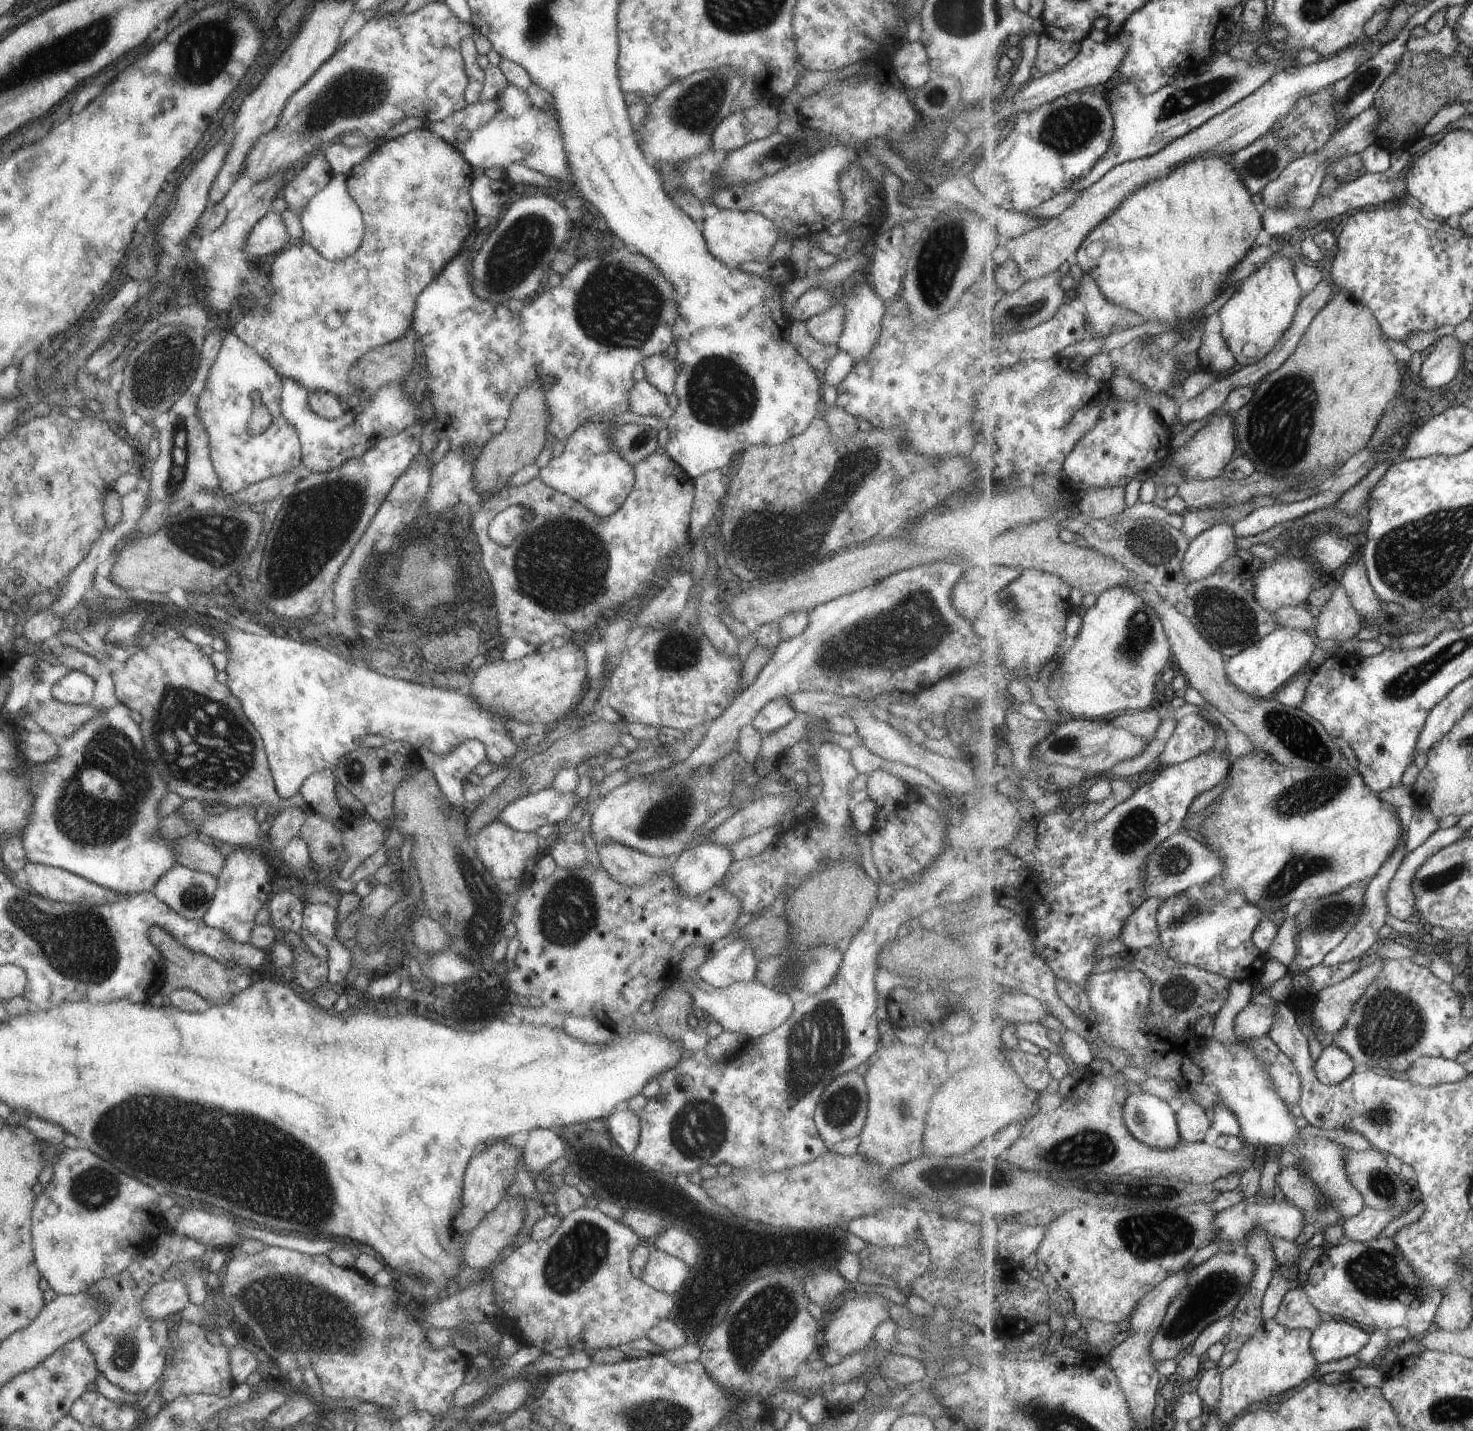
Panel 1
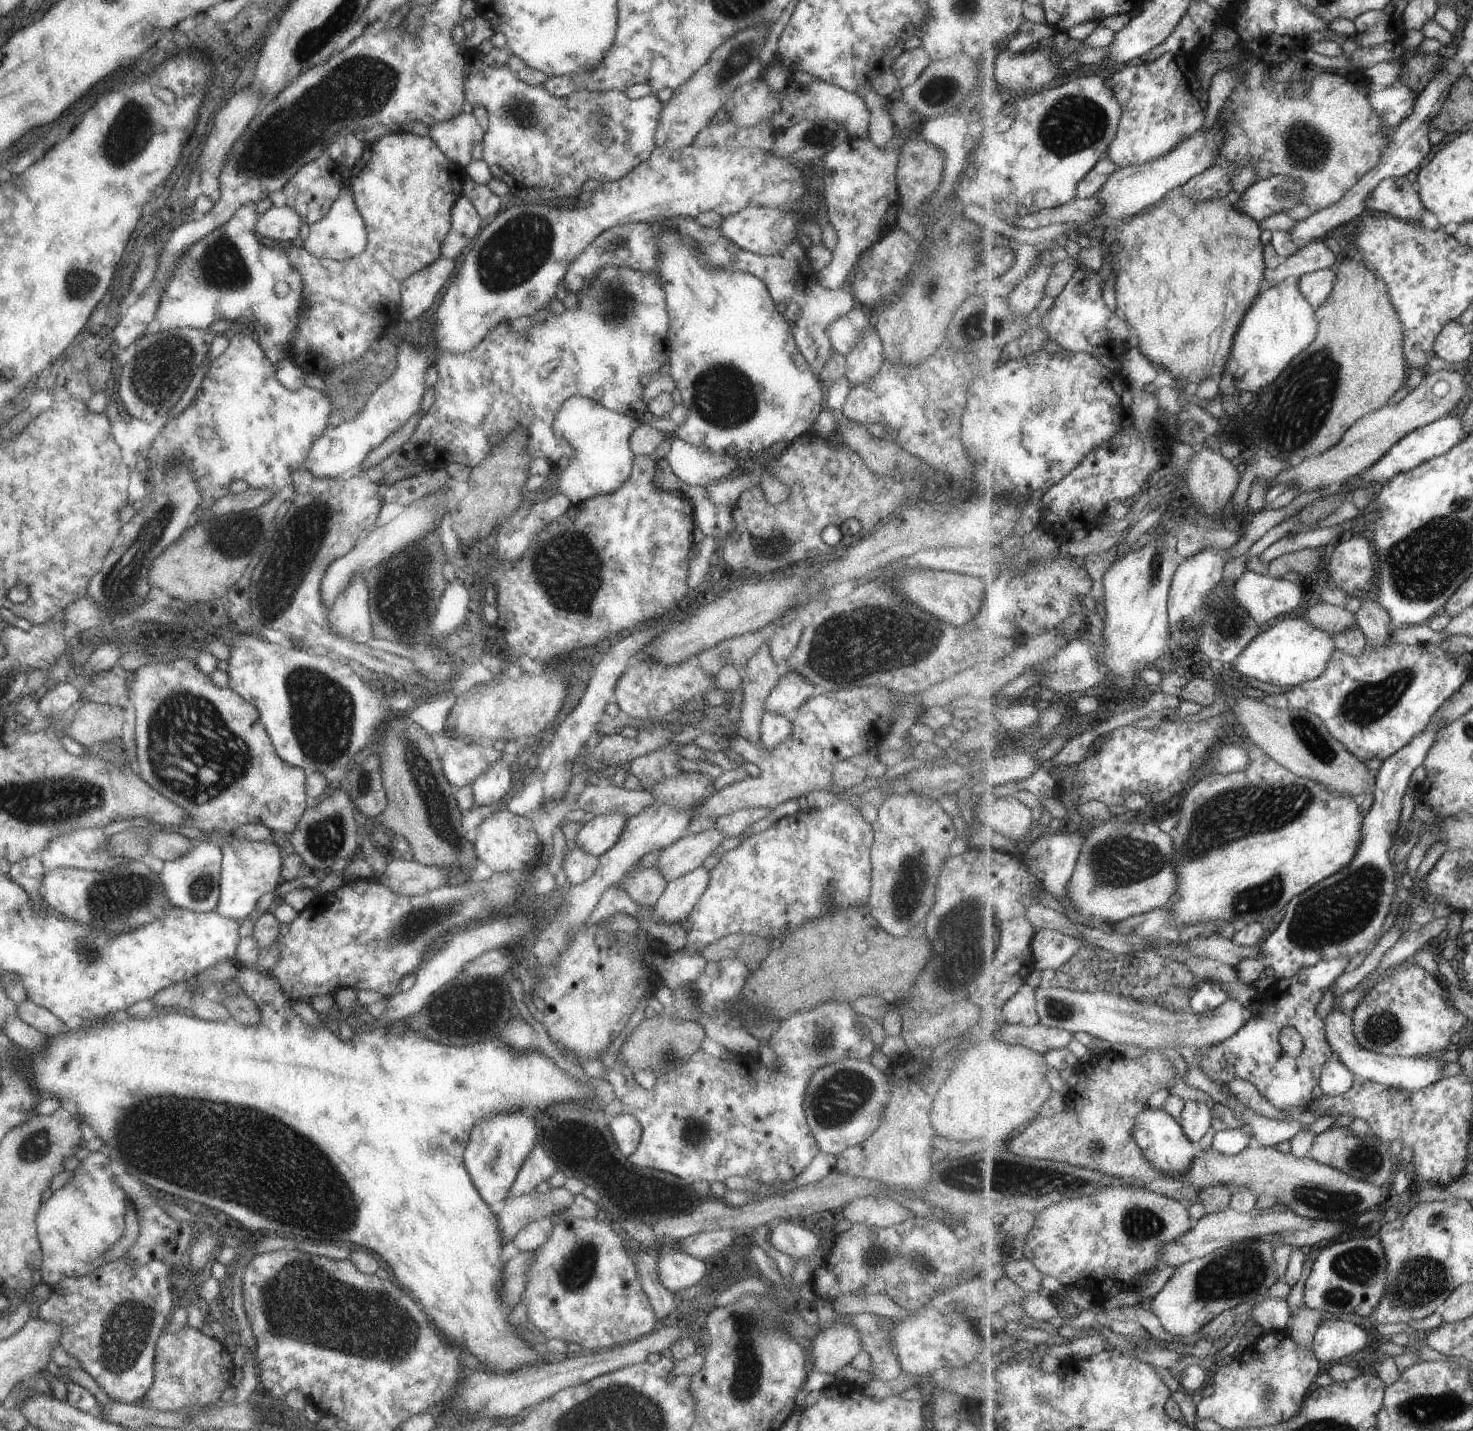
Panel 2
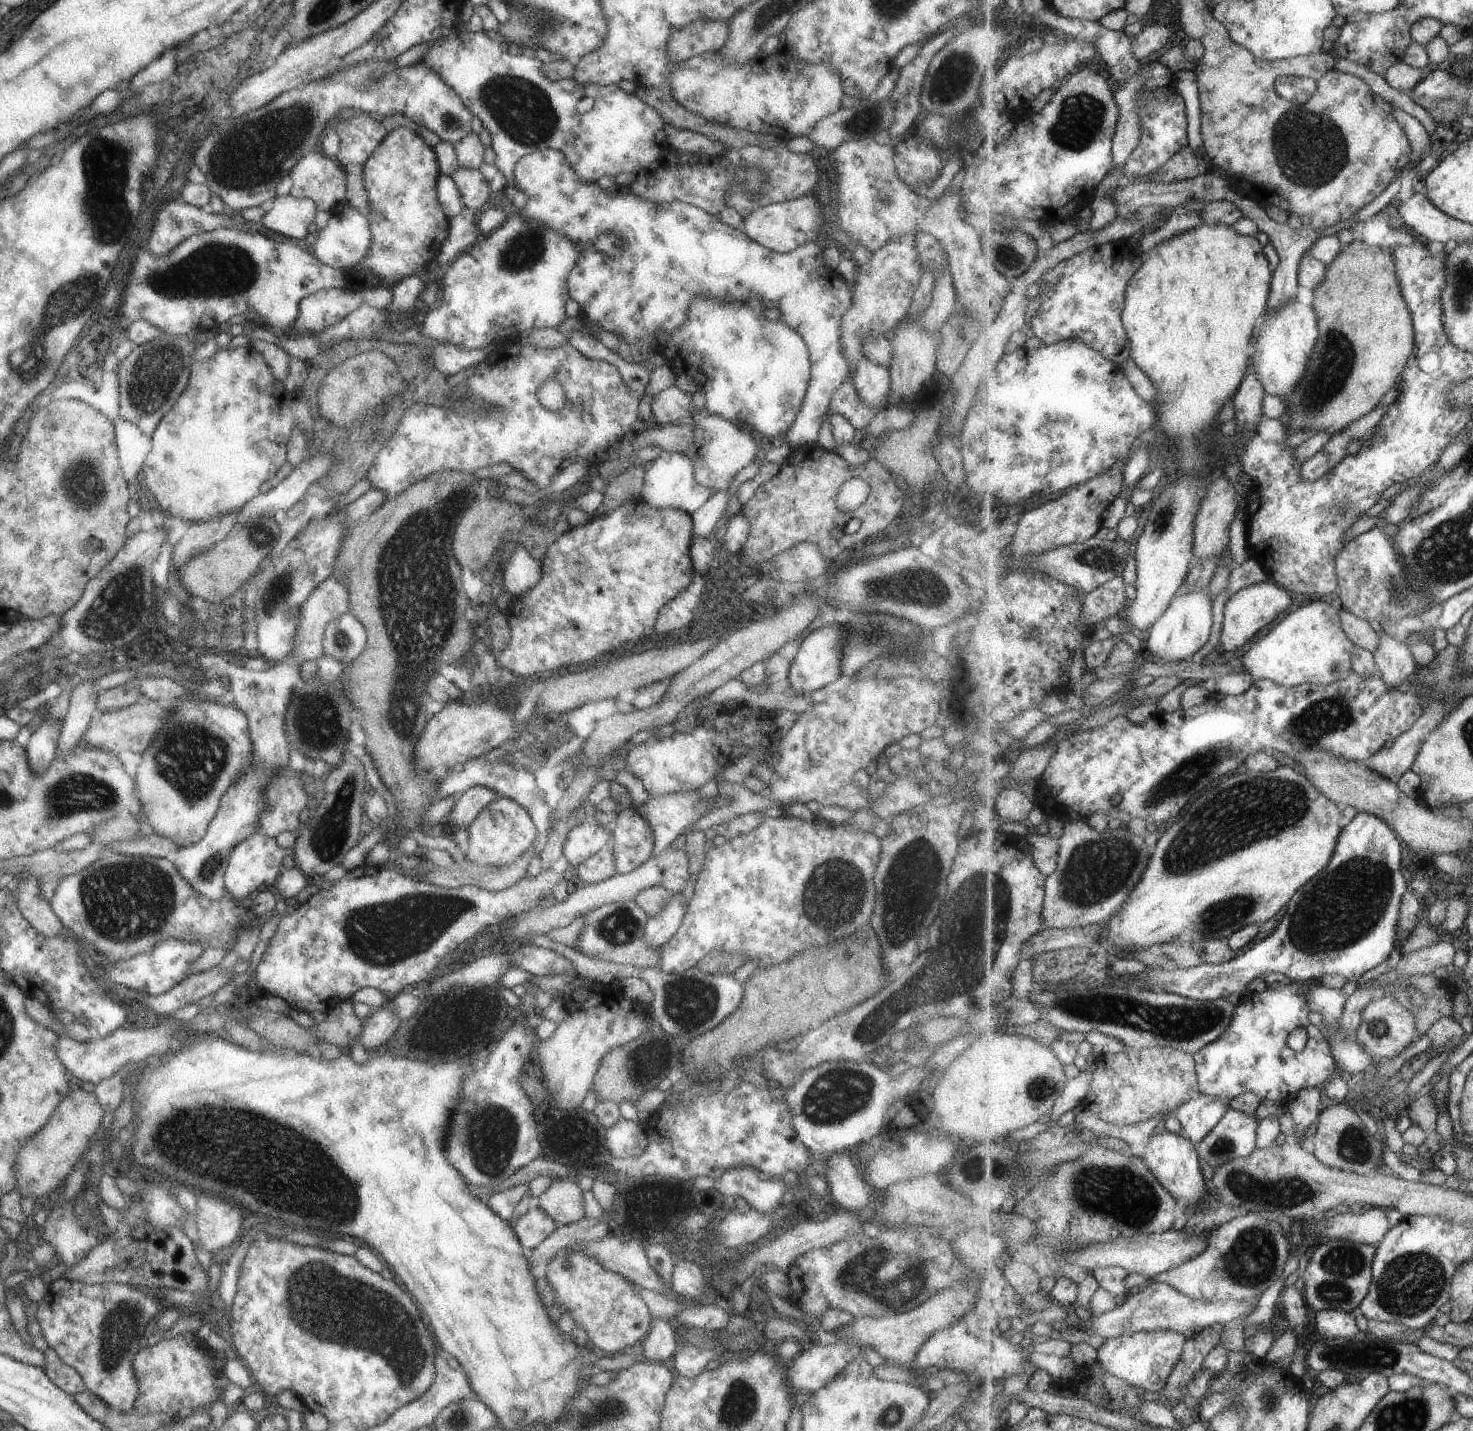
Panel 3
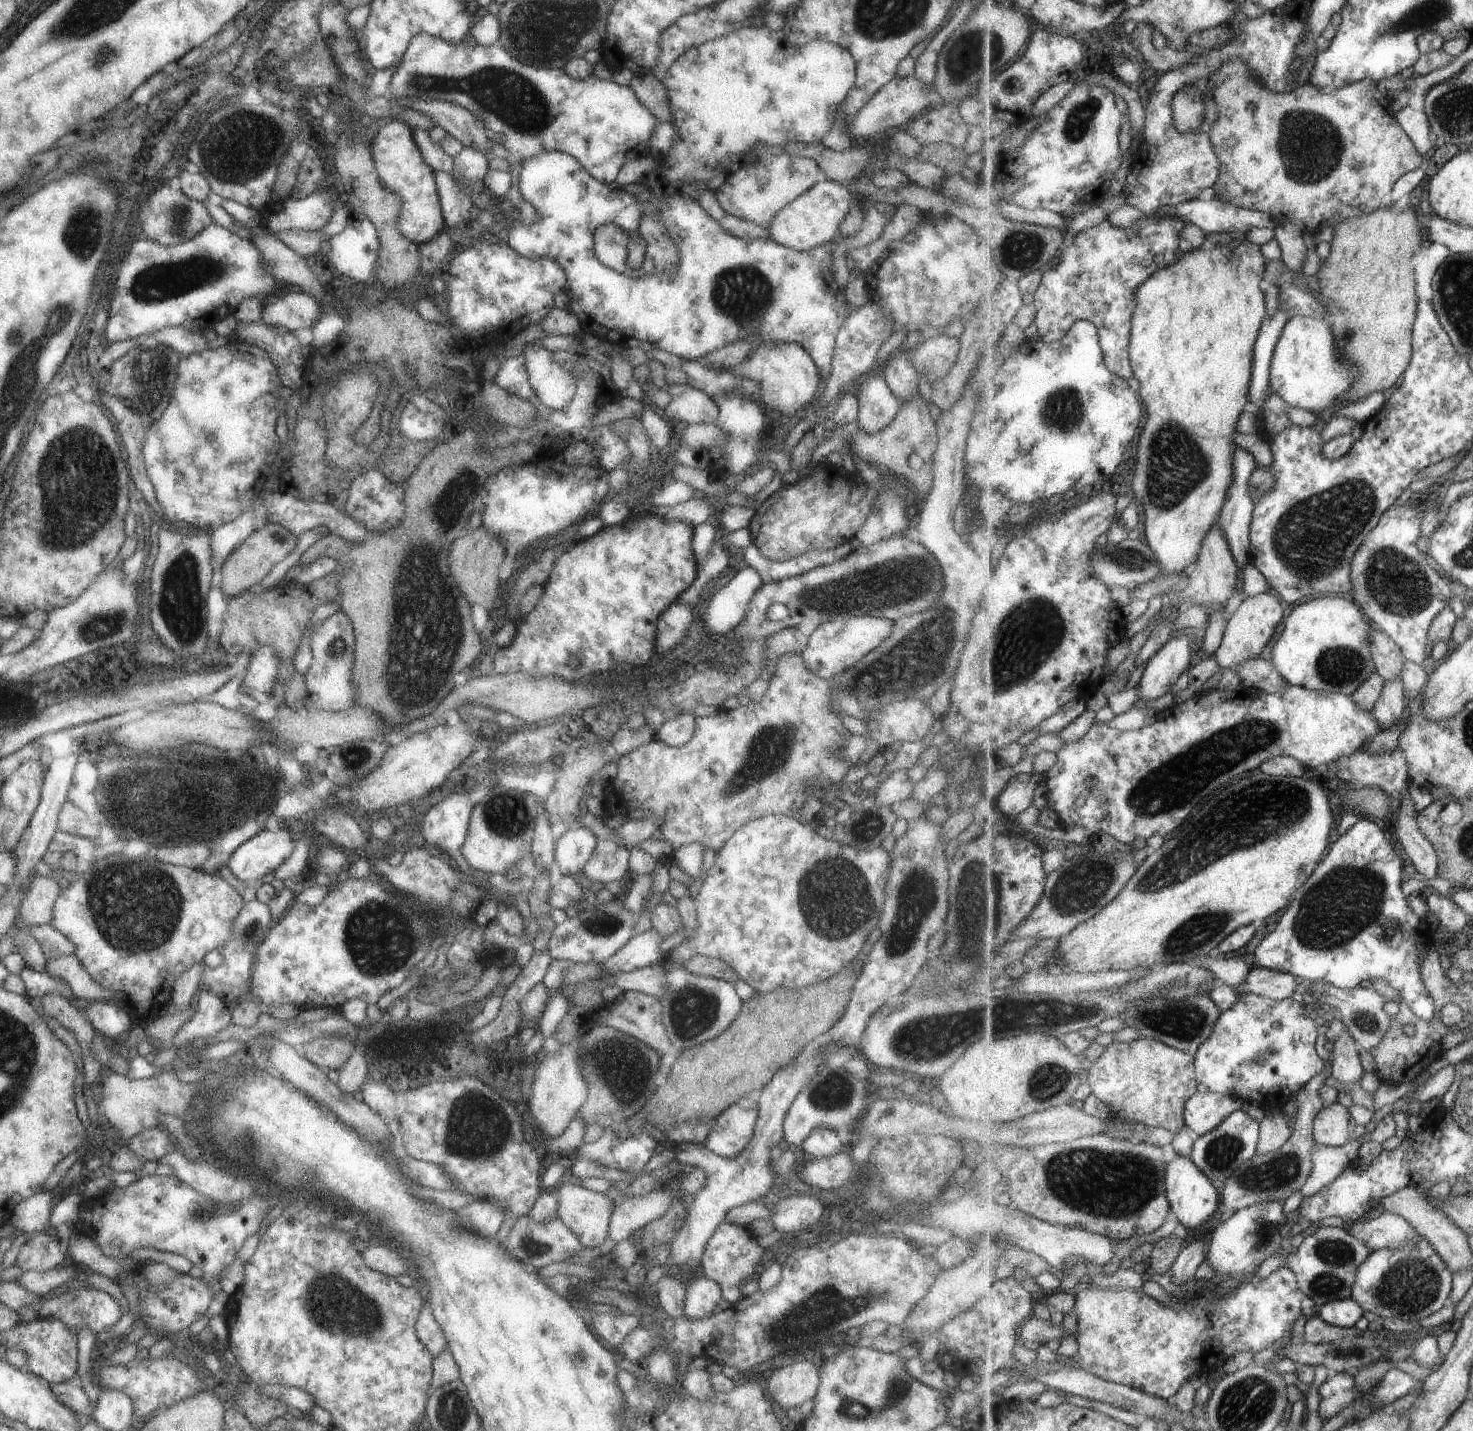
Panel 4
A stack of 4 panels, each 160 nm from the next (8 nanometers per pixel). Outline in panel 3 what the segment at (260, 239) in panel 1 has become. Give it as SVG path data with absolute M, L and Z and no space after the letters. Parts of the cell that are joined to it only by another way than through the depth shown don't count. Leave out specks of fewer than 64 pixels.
M292 196L275 197L272 206L259 218L259 224L271 232L283 234L287 238L304 238L310 232L316 212L314 202Z

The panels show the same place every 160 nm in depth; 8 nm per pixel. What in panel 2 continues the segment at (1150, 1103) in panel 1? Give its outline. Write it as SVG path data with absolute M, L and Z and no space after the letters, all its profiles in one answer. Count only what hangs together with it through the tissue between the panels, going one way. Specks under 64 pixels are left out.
M1150 1106L1145 1109L1136 1118L1134 1134L1144 1157L1165 1175L1175 1177L1187 1173L1199 1152L1197 1145L1188 1137L1181 1123L1164 1109Z

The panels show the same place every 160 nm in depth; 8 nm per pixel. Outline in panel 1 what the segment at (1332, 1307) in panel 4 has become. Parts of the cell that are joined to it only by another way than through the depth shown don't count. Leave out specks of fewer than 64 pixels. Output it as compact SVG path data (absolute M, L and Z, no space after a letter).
M1327 1320L1312 1331L1312 1349L1319 1363L1357 1355L1370 1341L1370 1334L1357 1324Z

